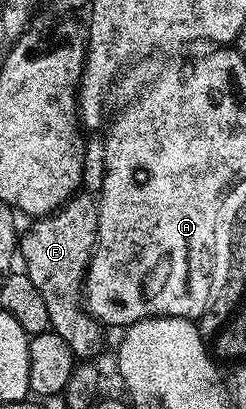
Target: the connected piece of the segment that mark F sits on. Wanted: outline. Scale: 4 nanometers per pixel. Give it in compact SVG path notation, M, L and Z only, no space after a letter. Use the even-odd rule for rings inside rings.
M75 194L57 212L35 219L30 229L21 233L17 251L24 275L40 290L44 306L48 306L50 328L73 350L79 361L86 362L102 348L103 325L84 307L86 267L98 241L98 205L95 197Z

